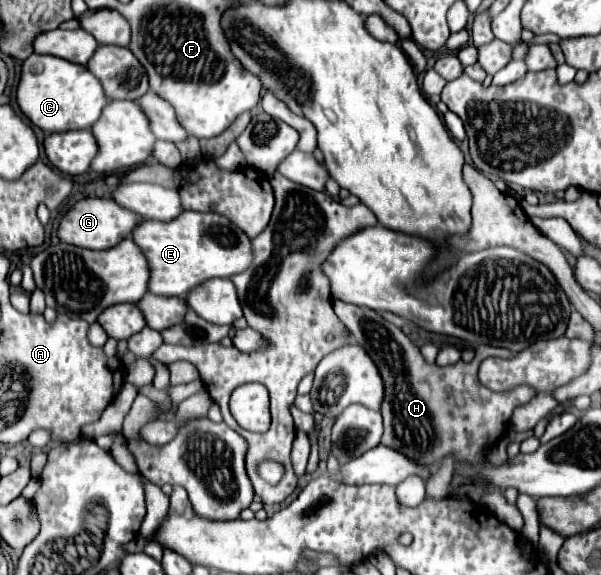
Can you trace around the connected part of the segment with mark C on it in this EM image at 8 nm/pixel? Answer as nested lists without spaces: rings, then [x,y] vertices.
[[[35,53],[23,61],[17,85],[17,105],[35,127],[49,133],[89,129],[99,119],[105,103],[107,99],[101,83],[87,67]]]

